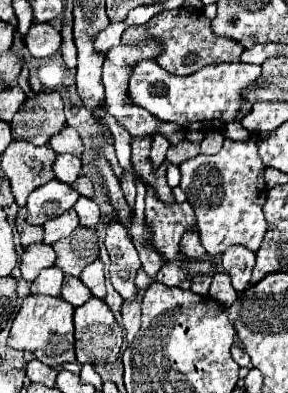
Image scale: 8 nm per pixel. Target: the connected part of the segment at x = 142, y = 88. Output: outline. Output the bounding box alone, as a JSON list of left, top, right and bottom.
[127,60,261,132]

